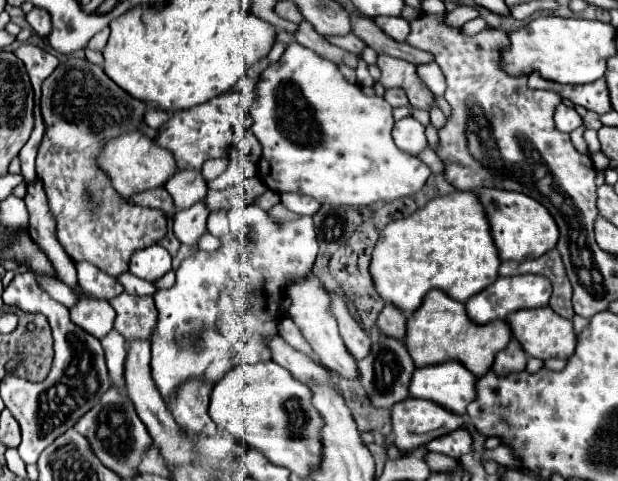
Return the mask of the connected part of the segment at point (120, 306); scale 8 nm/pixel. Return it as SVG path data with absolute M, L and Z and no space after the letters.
M120 293L110 299L110 305L116 311L114 329L124 335L124 339L150 339L158 311L152 297L138 297L130 293Z

